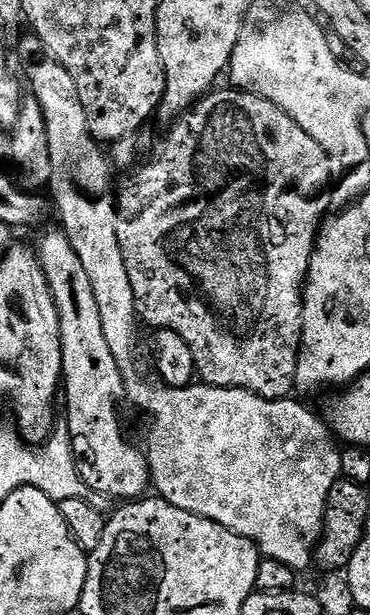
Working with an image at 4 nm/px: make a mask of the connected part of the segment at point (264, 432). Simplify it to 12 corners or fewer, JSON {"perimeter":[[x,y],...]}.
{"perimeter":[[19,42],[47,192],[87,270],[156,495],[312,565],[341,448],[294,398],[137,376],[110,161]]}

